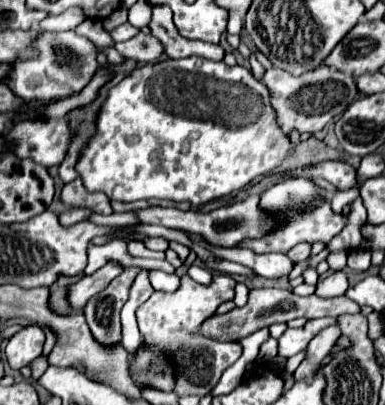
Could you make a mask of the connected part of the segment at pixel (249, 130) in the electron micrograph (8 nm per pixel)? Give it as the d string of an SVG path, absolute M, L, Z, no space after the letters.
M186 57L138 67L130 77L110 89L108 101L98 115L98 131L78 161L78 173L88 191L102 191L116 201L154 197L190 201L200 207L208 201L228 197L280 165L294 149L294 143L286 143L286 139L278 135L274 109L268 101L270 95L266 87L240 65L228 67L222 61Z

